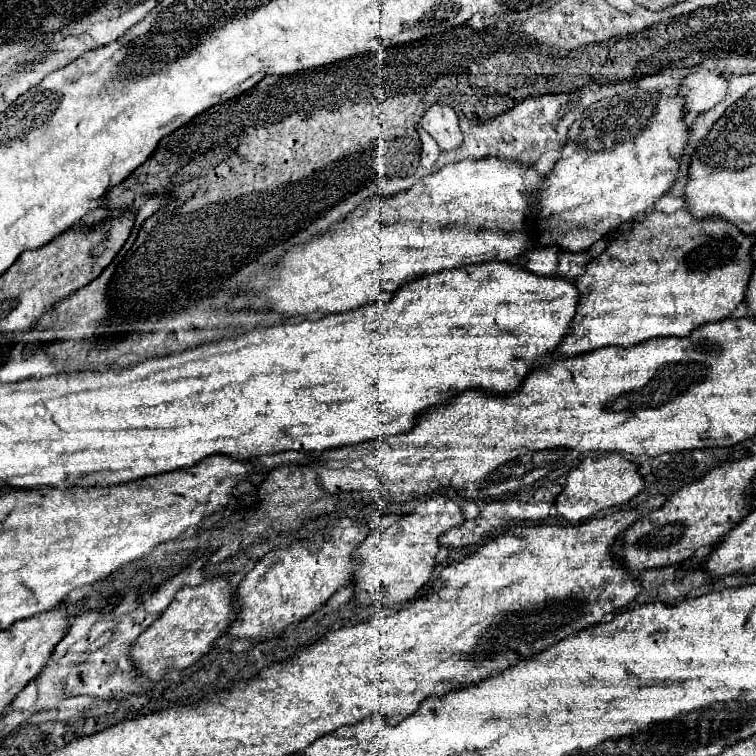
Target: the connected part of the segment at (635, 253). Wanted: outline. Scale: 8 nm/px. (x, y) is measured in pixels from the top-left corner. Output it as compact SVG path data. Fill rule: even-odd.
M681 208L673 214L663 214L663 212L645 214L643 220L633 222L627 230L621 230L617 236L613 236L609 246L605 248L605 252L599 254L597 258L593 258L585 266L583 276L577 276L573 280L573 284L577 286L577 292L579 292L577 312L575 312L571 324L569 324L569 332L565 334L565 340L561 342L561 348L557 348L557 352L553 352L553 354L559 356L559 358L573 358L573 356L585 354L589 350L597 350L601 346L623 346L623 348L627 348L627 346L635 346L635 344L641 344L645 340L659 338L659 336L679 336L679 338L683 338L683 336L689 336L701 324L717 322L717 320L727 318L745 300L745 290L747 290L749 276L751 276L751 270L753 270L753 262L751 262L751 256L749 256L749 248L753 246L753 242L755 240L751 236L745 236L743 232L739 232L737 228L729 226L723 220L693 220L693 216L685 208Z

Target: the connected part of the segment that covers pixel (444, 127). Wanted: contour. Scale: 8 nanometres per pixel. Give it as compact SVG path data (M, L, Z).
M433 104L419 124L433 136L441 150L455 150L463 142L457 114L449 106Z

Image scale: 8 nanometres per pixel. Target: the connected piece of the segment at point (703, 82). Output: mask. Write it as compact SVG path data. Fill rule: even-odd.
M701 70L681 82L677 96L683 98L685 114L701 114L721 102L725 92L727 80L717 70Z

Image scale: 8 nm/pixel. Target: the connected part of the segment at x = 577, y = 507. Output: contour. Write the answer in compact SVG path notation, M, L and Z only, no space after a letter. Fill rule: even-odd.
M613 452L613 454L603 454L597 458L587 456L575 470L571 470L567 474L567 484L563 488L565 502L561 502L561 494L559 494L555 500L555 506L563 520L567 520L569 524L577 524L577 522L597 516L603 510L629 502L643 488L645 488L645 482L641 478L641 474L637 472L637 464L629 462L621 454Z

